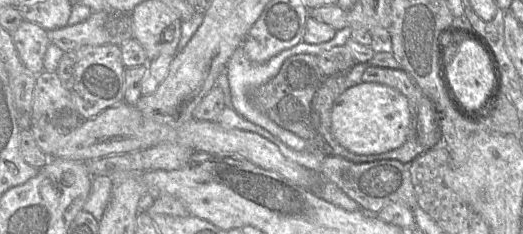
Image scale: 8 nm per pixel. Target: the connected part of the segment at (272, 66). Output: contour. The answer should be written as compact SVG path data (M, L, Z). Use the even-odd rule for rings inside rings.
M349 26L342 28L336 31L335 36L330 41L324 42L324 43L308 44L301 41L297 45L281 51L280 53L272 57L269 61L263 64L256 64L251 62L245 55L245 52L243 51L242 47L238 47L235 50L235 52L232 54L232 56L230 57L230 59L228 60L225 66L225 71L227 73L229 86L230 86L229 106L246 120L258 126L261 126L262 128L270 132L273 136L278 138L289 148L296 151L302 151L302 150L308 149L309 144L306 140L300 138L299 136L295 135L294 133L290 131L287 131L281 128L272 120L270 120L266 115L261 113L257 108L255 108L247 99L247 89L252 86L264 84L270 79L272 79L274 76L276 76L280 68L282 67L284 61L290 56L293 56L296 54L319 55L325 51L330 50L331 48L335 46L344 46L347 40L350 38L352 30L353 29Z

